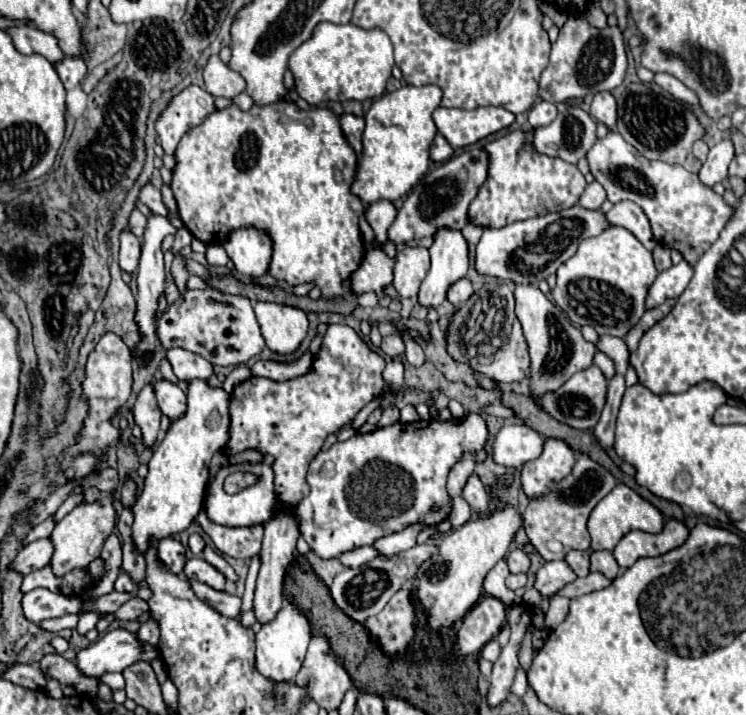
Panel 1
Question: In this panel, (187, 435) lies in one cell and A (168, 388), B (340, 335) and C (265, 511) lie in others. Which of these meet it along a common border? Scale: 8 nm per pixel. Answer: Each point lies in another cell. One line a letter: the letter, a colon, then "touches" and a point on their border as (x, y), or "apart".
A: touches (185, 410)
B: touches (230, 422)
C: touches (204, 494)

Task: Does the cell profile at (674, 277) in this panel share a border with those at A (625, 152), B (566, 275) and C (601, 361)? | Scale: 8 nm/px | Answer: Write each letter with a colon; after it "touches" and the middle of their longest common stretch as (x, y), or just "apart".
A: touches (687, 262)
B: touches (647, 291)
C: apart

